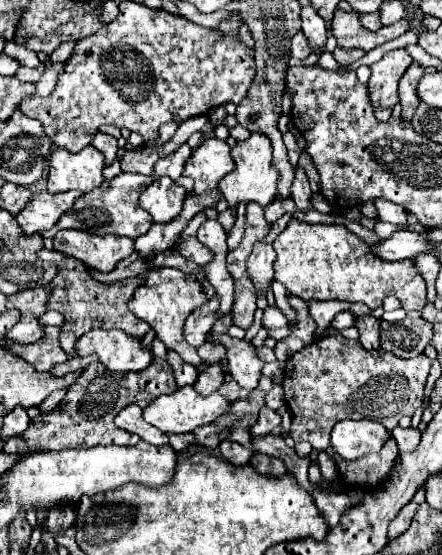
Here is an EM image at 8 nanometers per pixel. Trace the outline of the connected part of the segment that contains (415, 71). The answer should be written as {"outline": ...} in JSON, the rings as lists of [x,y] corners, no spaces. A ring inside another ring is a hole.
{"outline":[[[413,62],[411,68],[403,74],[403,78],[399,80],[399,100],[403,106],[401,118],[403,120],[411,120],[413,112],[419,106],[419,98],[417,98],[417,82],[419,78],[425,74],[425,68],[419,62]]]}

